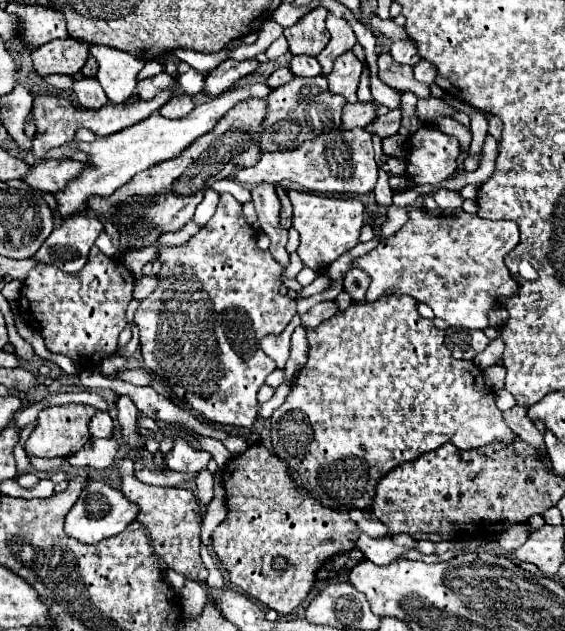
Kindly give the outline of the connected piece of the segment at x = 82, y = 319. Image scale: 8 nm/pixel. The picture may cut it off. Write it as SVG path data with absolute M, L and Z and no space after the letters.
M92 247L88 263L78 273L66 273L60 271L58 267L48 267L44 263L38 263L28 273L28 279L22 285L18 305L22 319L30 329L38 331L44 337L48 351L70 357L80 369L94 369L104 357L110 357L116 351L118 335L128 325L124 313L128 303L132 301L132 289L134 289L134 275L120 261L114 261L106 257L98 247Z

